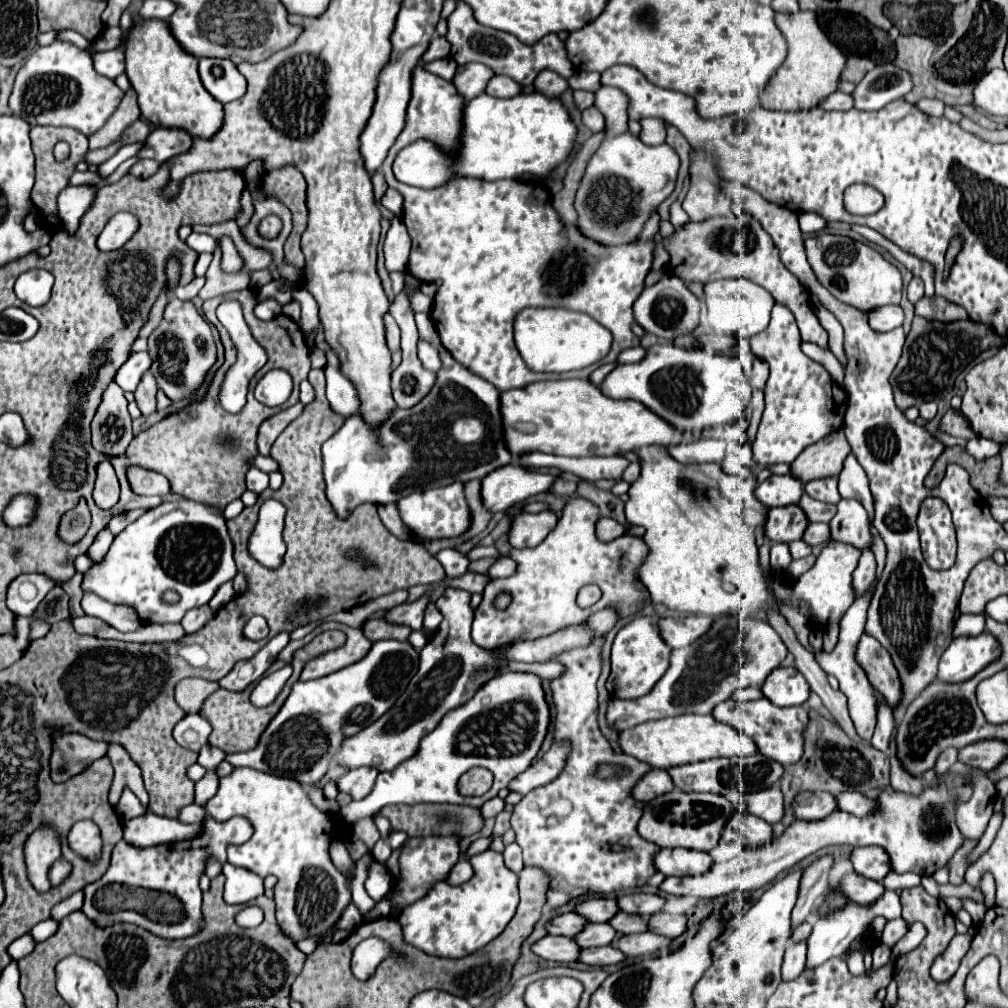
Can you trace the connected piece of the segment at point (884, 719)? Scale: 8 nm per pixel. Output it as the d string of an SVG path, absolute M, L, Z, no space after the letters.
M878 693L878 725L876 725L876 731L874 731L874 737L872 737L872 747L888 749L894 727L896 727L894 709L886 703L884 695Z

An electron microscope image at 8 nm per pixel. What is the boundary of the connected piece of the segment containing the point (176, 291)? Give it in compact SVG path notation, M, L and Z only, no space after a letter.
M172 259L168 265L170 265L170 275L168 275L168 292L182 301L190 301L195 298L205 285L206 278L195 277L188 285L180 286L176 283L176 279L178 279L178 271L180 271L178 263Z

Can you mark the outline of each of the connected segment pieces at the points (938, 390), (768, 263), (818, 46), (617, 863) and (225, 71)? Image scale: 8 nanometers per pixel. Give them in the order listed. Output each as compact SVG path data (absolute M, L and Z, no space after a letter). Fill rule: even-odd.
M914 317L912 331L906 335L902 359L898 361L896 371L892 373L896 405L906 411L908 407L914 407L918 403L944 399L952 391L960 369L964 369L972 359L976 359L984 349L996 345L1002 347L1004 339L990 325L972 319L942 323L924 317Z
M742 213L740 217L712 217L704 221L688 221L682 227L676 227L670 237L662 239L664 249L670 255L668 271L672 275L680 277L684 283L712 283L718 279L732 279L732 277L744 277L758 285L762 285L770 295L776 299L778 305L784 305L792 311L796 317L796 323L802 333L802 341L812 341L818 345L828 343L828 333L820 325L808 289L786 269L786 265L780 261L780 251L774 245L772 237L762 229L762 225L748 213Z
M798 11L792 15L776 13L776 25L788 39L788 59L784 67L772 77L772 83L760 95L760 105L772 111L808 111L818 107L828 95L838 91L842 71L846 69L846 55L834 45L818 23L814 11Z
M596 639L586 649L576 649L558 657L558 661L566 665L566 673L552 681L558 713L554 737L570 739L572 753L558 779L524 795L512 813L512 829L524 853L524 865L538 867L550 877L546 893L548 909L558 909L588 893L618 893L648 885L648 879L656 873L654 857L662 849L638 835L636 827L642 809L632 795L634 785L654 767L632 755L616 753L598 729L596 681L600 675L602 643L604 639ZM600 763L624 765L628 773L620 779L596 781L592 775ZM612 845L628 849L612 851Z
M200 59L200 81L206 91L220 103L230 103L246 93L246 79L230 59Z

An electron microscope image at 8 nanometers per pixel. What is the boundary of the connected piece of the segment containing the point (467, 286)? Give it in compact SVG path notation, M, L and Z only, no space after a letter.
M418 65L418 67L414 69L414 73L412 73L412 99L410 99L410 105L408 105L406 127L404 127L402 133L398 135L396 143L394 143L392 149L388 151L388 157L386 157L384 165L382 165L382 171L384 171L384 175L386 175L388 187L400 191L400 195L404 197L404 215L402 215L402 219L404 219L404 223L406 223L406 227L408 227L410 237L412 237L412 249L410 249L406 271L408 271L412 277L416 277L418 281L424 281L424 283L436 283L436 281L438 281L438 283L440 283L440 291L436 291L436 297L434 297L432 319L434 319L434 323L436 323L436 327L438 327L438 333L440 333L440 337L442 337L444 347L452 353L452 357L454 357L460 365L464 365L468 371L472 371L474 375L482 377L484 381L492 383L498 391L522 389L522 387L526 387L526 385L530 385L530 383L536 383L536 381L554 381L554 379L564 379L564 377L588 377L590 373L564 373L564 375L534 373L534 371L524 363L524 359L520 357L520 351L518 351L516 345L514 345L512 323L514 323L516 315L520 313L520 309L524 309L524 307L562 307L562 309L570 309L570 311L588 311L588 315L590 315L592 319L598 319L598 323L604 325L606 329L610 329L612 335L614 335L612 351L610 351L610 355L608 355L602 363L606 363L606 361L616 361L618 355L620 355L624 349L638 347L638 345L640 345L640 339L632 333L632 323L634 323L632 305L634 305L634 301L640 297L640 293L644 291L644 277L648 275L648 271L650 271L650 267L652 267L652 263L654 263L656 241L652 241L652 239L640 239L640 237L638 237L638 239L632 241L632 243L618 245L618 247L608 247L608 245L602 245L602 243L598 243L598 241L594 241L594 239L588 239L588 237L584 237L584 235L580 233L580 229L578 229L576 225L564 225L564 223L562 223L558 211L556 211L554 205L552 205L551 195L546 195L546 193L534 195L534 193L538 193L538 187L536 187L534 183L526 183L526 181L518 181L518 179L512 179L512 181L501 180L487 182L482 181L482 179L474 179L474 177L460 177L460 175L456 175L456 177L448 179L448 181L444 183L444 187L440 185L440 187L434 187L434 189L416 189L416 187L398 183L398 179L396 179L394 173L392 173L392 163L394 163L394 157L398 155L398 151L404 149L404 147L408 147L410 143L414 143L414 141L418 141L418 139L428 139L428 141L436 143L436 147L440 147L440 149L442 149L444 153L448 153L448 155L452 155L452 151L458 151L458 149L460 149L460 135L462 135L462 131L464 131L464 105L466 105L466 99L456 91L456 87L454 87L452 83L448 83L448 81L444 81L444 79L440 79L440 77L436 77L436 75L432 75L432 73L428 73L428 71L424 71L422 65Z

